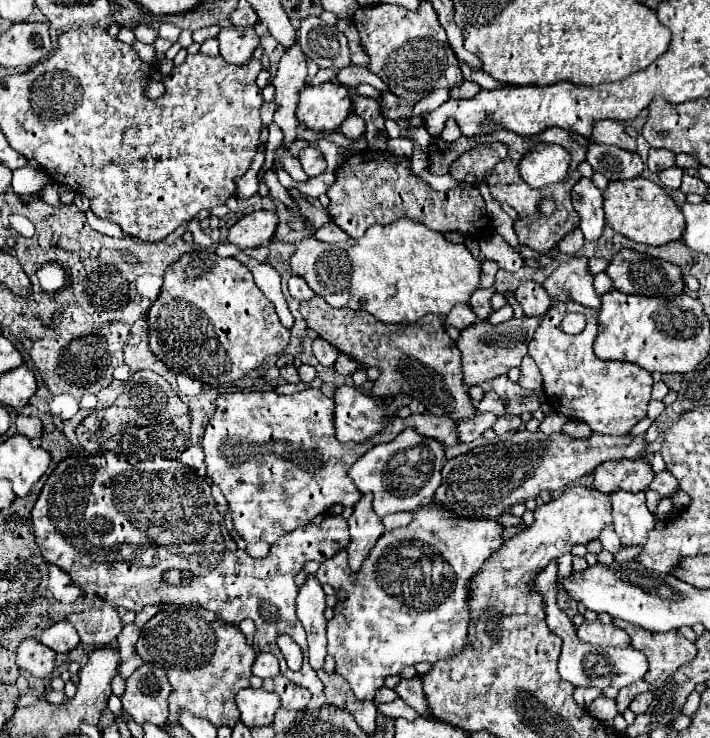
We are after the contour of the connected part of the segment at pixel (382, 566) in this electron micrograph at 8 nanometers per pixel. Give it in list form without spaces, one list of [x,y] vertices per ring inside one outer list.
[[[429,502],[413,510],[409,526],[385,532],[365,558],[359,572],[353,574],[349,568],[347,548],[341,548],[333,558],[321,562],[317,572],[319,582],[331,584],[335,590],[343,590],[347,594],[345,600],[337,600],[333,618],[327,624],[327,651],[335,658],[335,672],[349,682],[357,700],[373,700],[377,690],[385,686],[385,678],[399,674],[407,666],[415,666],[419,662],[435,664],[465,650],[471,622],[467,584],[477,570],[481,570],[483,564],[499,552],[505,542],[503,530],[505,528],[495,518],[461,518],[447,506]]]

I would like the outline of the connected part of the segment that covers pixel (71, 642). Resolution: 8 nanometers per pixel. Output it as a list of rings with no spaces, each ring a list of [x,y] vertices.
[[[63,620],[43,630],[41,642],[45,646],[51,646],[55,652],[71,652],[73,648],[77,648],[79,638],[77,638],[77,632],[69,626],[69,622]]]

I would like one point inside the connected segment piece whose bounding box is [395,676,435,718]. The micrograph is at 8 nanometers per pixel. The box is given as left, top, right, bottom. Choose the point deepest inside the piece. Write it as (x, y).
(411, 691)

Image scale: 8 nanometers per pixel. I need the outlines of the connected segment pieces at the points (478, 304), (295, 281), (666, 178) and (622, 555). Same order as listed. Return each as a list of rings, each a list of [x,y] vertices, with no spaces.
[[[481,288],[481,290],[477,290],[477,292],[471,296],[469,306],[473,306],[471,310],[477,314],[477,320],[479,320],[479,322],[487,320],[489,314],[493,312],[493,308],[491,308],[491,296],[493,296],[493,294],[495,294],[495,288]]]
[[[291,276],[291,280],[289,280],[289,294],[295,300],[309,300],[313,296],[313,290],[307,286],[307,282],[301,276]]]
[[[673,166],[673,168],[669,168],[669,170],[663,170],[663,172],[659,174],[659,178],[661,178],[661,184],[663,184],[665,188],[669,188],[669,190],[677,190],[677,188],[681,186],[683,170],[677,168],[677,166]]]
[[[621,546],[621,550],[615,554],[615,560],[619,564],[623,564],[623,562],[629,562],[629,560],[637,558],[639,552],[641,552],[641,546]]]

